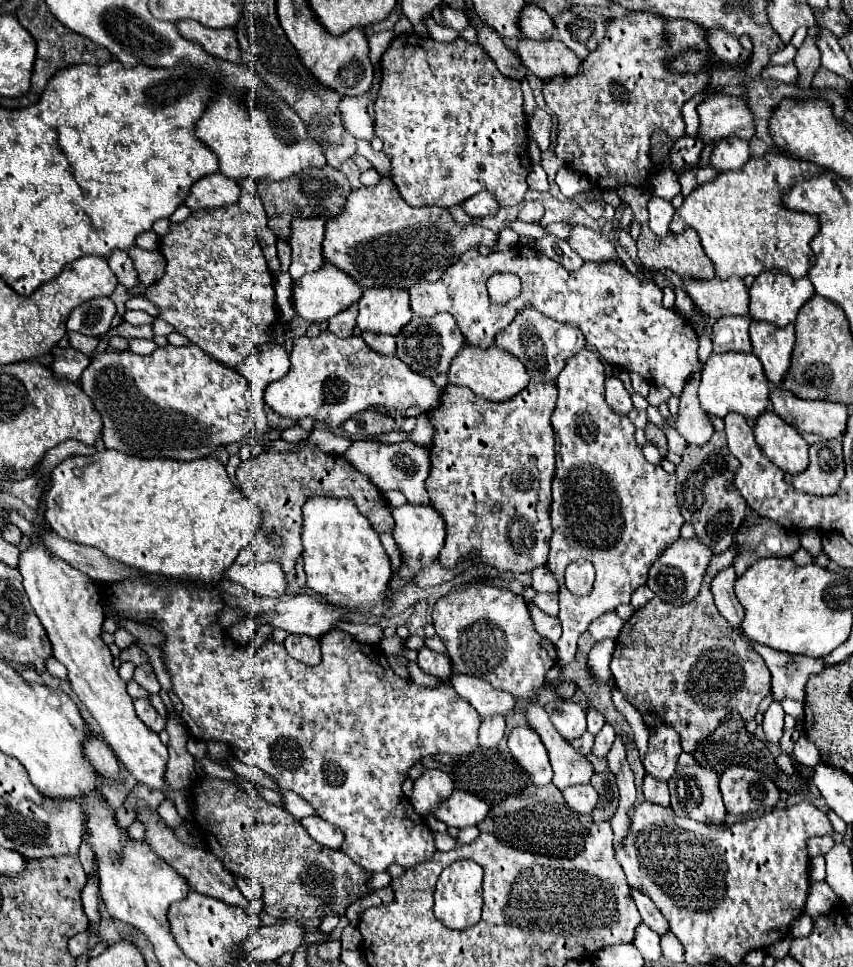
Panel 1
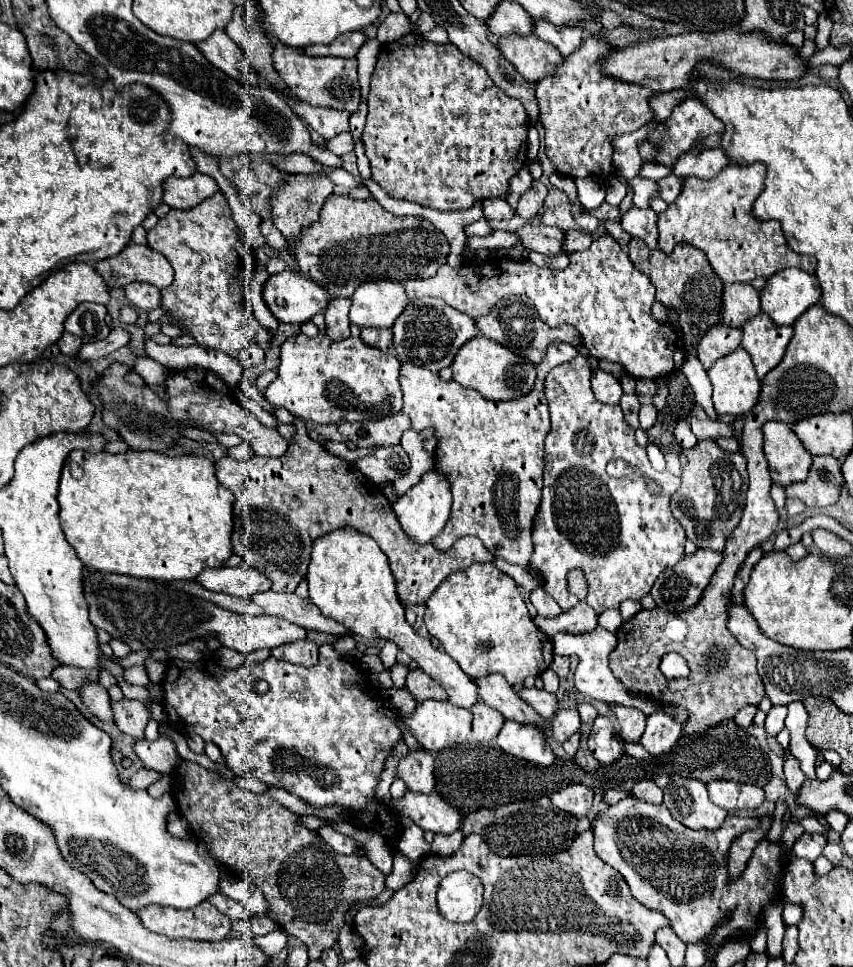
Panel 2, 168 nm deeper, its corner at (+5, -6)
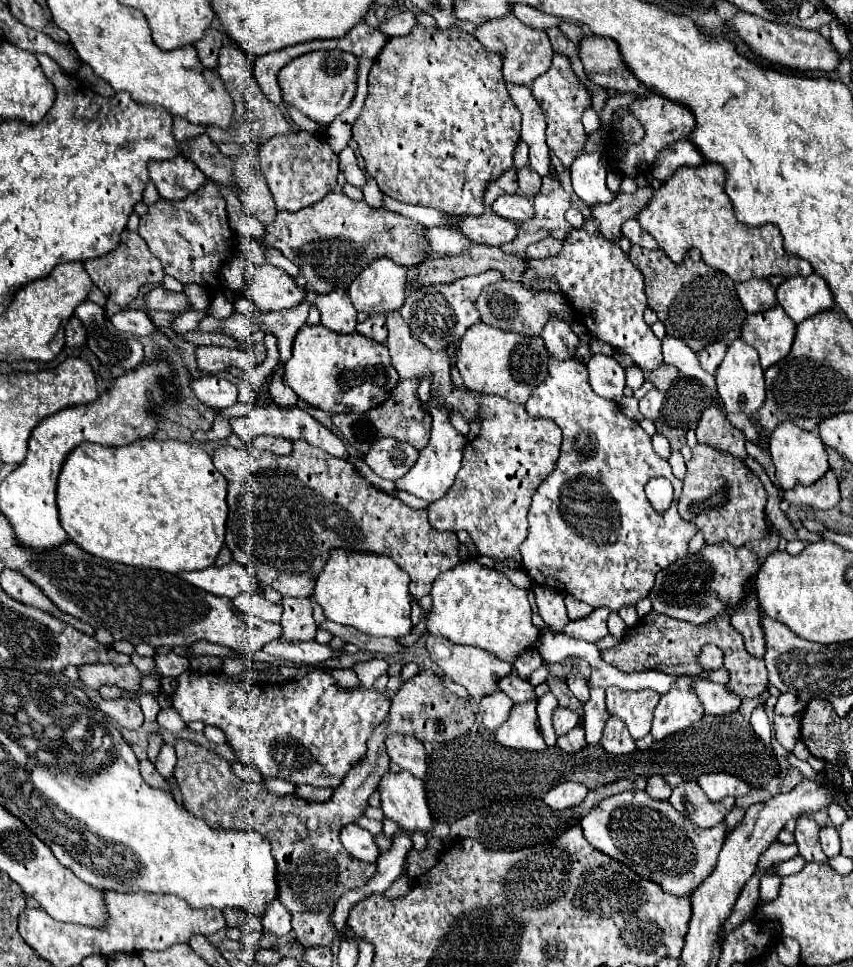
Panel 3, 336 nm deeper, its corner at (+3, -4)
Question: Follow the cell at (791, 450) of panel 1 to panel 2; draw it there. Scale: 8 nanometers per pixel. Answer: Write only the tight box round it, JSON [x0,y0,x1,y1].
[763,422,813,488]

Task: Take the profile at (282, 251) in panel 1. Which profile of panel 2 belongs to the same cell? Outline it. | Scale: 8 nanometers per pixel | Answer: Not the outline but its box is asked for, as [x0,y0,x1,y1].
[261,220,285,250]

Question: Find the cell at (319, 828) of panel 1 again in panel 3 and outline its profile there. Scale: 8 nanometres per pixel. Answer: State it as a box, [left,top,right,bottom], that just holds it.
[341,824,379,862]

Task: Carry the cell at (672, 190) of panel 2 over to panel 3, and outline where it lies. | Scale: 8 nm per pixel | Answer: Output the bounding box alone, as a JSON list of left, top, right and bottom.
[591,184,653,242]

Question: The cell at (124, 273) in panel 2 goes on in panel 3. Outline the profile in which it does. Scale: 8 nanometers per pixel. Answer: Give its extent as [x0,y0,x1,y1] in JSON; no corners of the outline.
[85,230,165,308]

